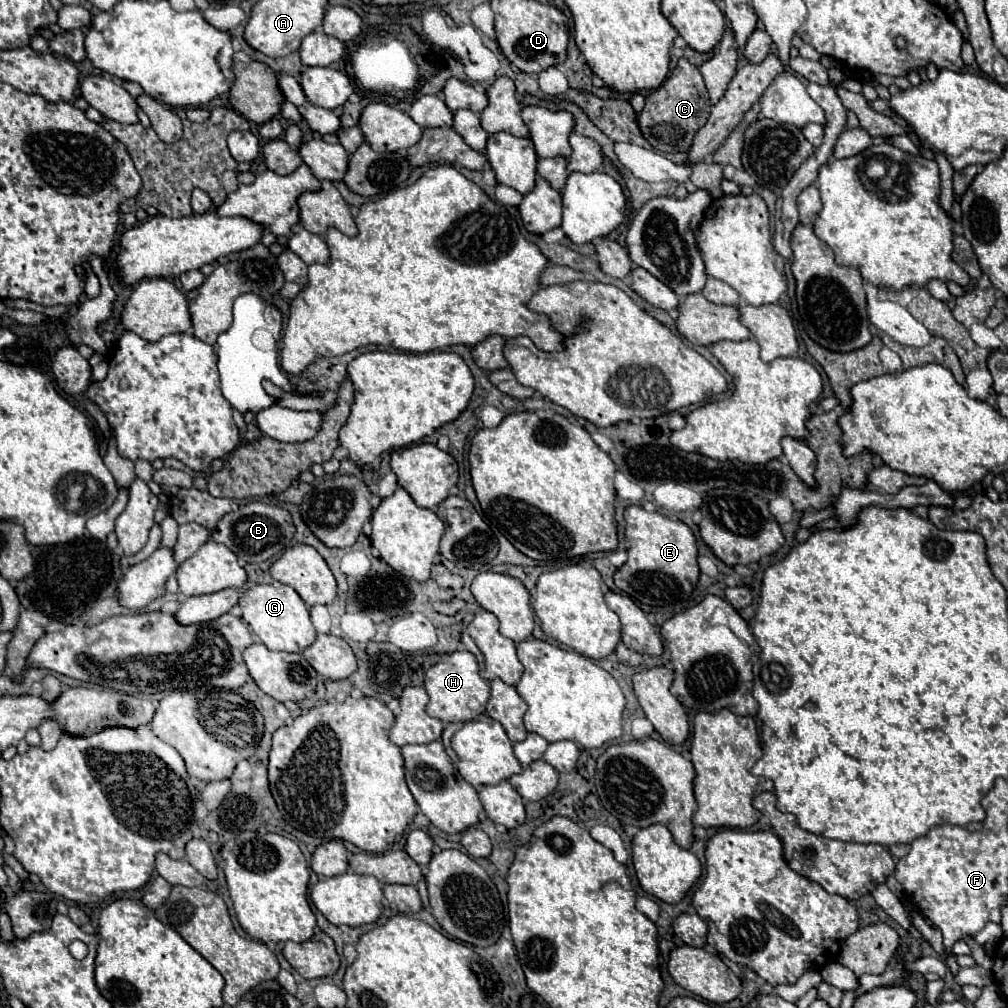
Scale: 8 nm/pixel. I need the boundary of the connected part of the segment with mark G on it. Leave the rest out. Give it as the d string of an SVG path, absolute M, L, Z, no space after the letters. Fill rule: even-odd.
M253 584L239 598L239 606L243 610L243 620L251 626L251 630L259 636L259 640L269 650L285 650L285 652L303 652L309 644L313 644L317 632L309 620L307 604L301 596L287 584Z

